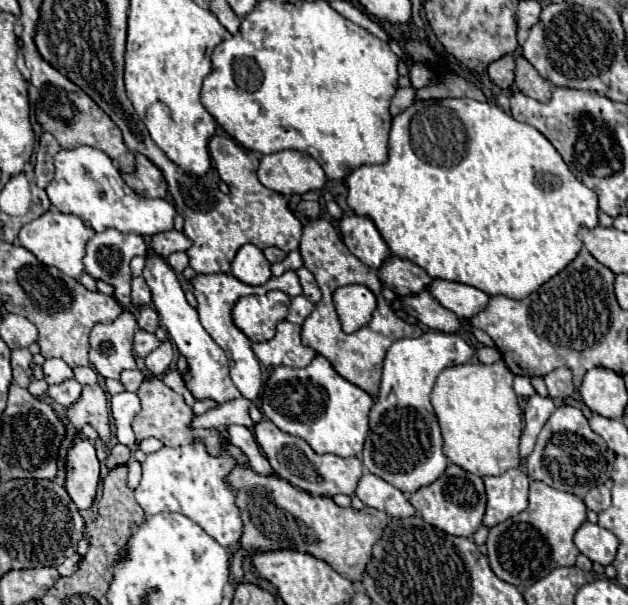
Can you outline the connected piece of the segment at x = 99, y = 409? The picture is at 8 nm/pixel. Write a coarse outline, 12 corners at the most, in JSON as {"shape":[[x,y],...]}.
{"shape":[[86,385],[66,417],[76,429],[90,423],[112,431],[106,391]]}

